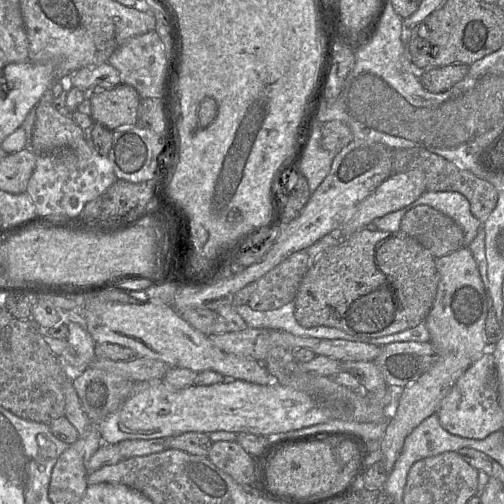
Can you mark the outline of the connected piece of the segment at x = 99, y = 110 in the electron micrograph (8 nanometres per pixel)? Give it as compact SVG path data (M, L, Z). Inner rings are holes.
M128 84L94 93L90 98L91 117L94 123L112 131L122 125L138 125L141 100L137 90Z

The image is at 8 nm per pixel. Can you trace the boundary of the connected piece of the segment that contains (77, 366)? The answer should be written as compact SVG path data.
M68 322L67 342L69 349L59 357L60 362L65 365L65 372L69 380L79 377L96 357L96 343L88 331L75 322Z

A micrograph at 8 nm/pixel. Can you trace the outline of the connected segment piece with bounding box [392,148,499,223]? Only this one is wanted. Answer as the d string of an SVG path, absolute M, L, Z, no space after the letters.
M423 148L395 149L393 150L393 174L419 169L424 173L426 191L455 191L464 195L470 203L473 215L484 222L496 207L499 191L493 184L482 179L471 171L459 167L444 157L429 152Z

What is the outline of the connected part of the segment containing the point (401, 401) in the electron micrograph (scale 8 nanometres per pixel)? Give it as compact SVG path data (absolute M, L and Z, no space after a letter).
M462 247L436 258L439 283L435 301L425 322L430 343L437 352L437 361L414 383L400 390L397 404L389 411L386 430L380 441L382 461L388 473L394 468L406 437L427 417L436 413L442 399L458 378L485 352L489 343L485 336L485 321L492 308L487 297L477 263L469 247Z

